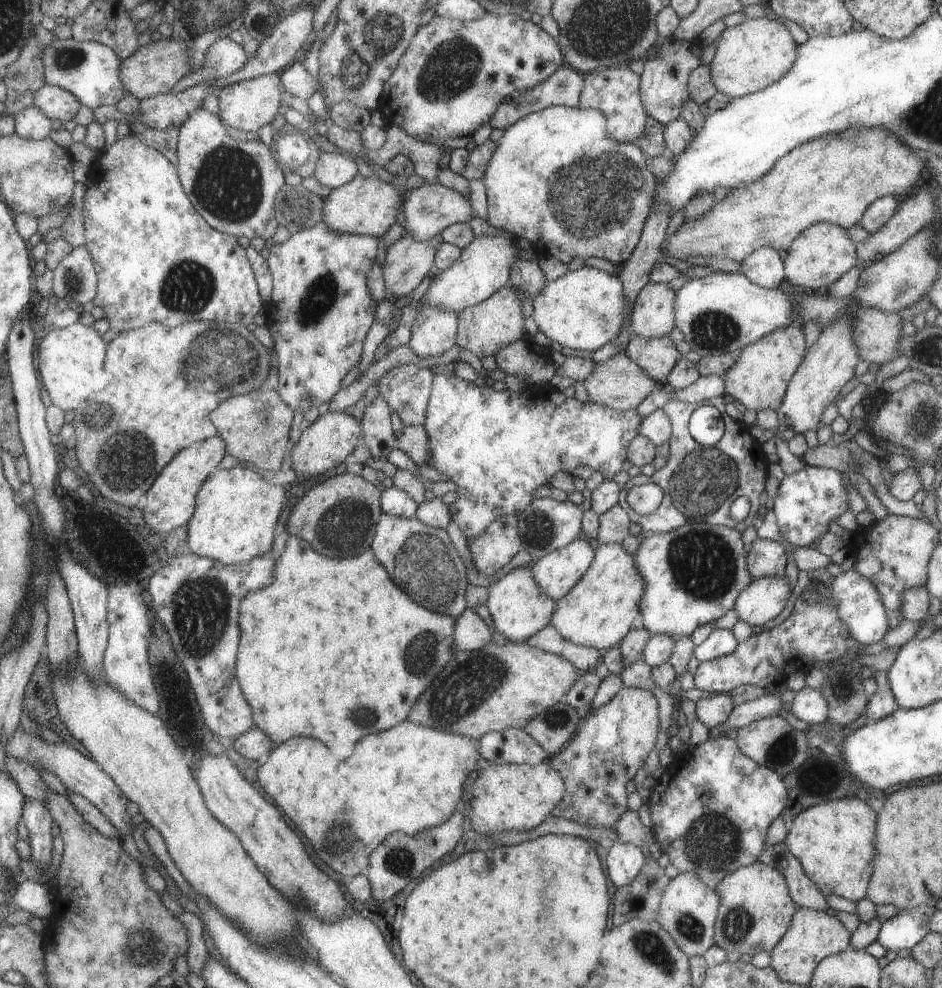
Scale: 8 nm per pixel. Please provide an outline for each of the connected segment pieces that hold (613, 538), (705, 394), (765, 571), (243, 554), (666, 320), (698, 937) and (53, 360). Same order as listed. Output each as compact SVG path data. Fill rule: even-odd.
M618 504L598 515L598 521L599 526L595 539L599 544L621 543L626 538L630 520Z
M699 375L689 386L667 394L671 399L698 403L724 394L724 378L719 375Z
M756 538L749 546L749 574L754 578L784 574L786 554L781 543Z
M239 464L217 470L205 479L196 496L196 512L186 523L186 551L226 565L261 557L273 542L273 528L285 504L283 487L267 484L260 475Z
M645 283L631 306L628 326L632 334L645 338L667 335L676 326L675 296L666 283Z
M694 872L679 873L669 879L662 892L655 920L672 936L687 957L701 957L714 944L714 922L719 896Z
M81 322L67 328L45 331L45 338L37 348L37 369L52 404L64 411L75 410L89 396L111 385L113 375L106 370L108 343L94 327Z

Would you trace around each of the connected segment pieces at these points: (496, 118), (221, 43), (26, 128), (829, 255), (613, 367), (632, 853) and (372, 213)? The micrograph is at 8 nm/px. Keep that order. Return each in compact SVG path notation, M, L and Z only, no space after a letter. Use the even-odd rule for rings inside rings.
M563 62L547 79L543 79L532 89L517 91L515 94L509 95L499 107L496 107L496 112L488 120L488 124L491 128L506 129L507 127L511 127L522 116L528 115L533 111L539 111L545 107L550 107L551 105L579 107L580 92L583 90L583 84L583 74L578 73L576 69Z
M228 37L218 38L205 49L201 66L189 71L188 75L185 74L171 88L171 92L177 94L196 83L226 77L234 70L240 69L247 57L240 44L231 41Z
M37 105L24 108L16 114L16 133L26 139L46 139L53 130L53 119Z
M829 221L810 224L792 240L786 254L784 278L793 287L806 291L822 292L828 289L834 280L855 264L855 246L847 232Z
M625 352L618 353L606 362L594 363L591 375L583 382L587 398L592 403L602 404L603 406L617 411L630 411L636 409L637 405L653 390L659 388L663 390L665 386L654 381L635 360L631 360Z
M615 842L606 855L606 866L612 888L629 884L644 863L642 850L631 843Z
M355 175L348 183L331 189L328 196L321 200L321 221L338 233L369 235L381 237L395 222L395 214L402 208L405 198L395 185L384 182L378 177Z

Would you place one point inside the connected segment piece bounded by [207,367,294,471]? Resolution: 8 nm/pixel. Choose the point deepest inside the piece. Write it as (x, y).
(254, 426)

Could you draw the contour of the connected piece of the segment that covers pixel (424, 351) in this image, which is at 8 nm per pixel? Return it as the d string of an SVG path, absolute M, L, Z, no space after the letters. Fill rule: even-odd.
M431 307L425 310L424 316L414 322L407 332L410 337L407 346L421 358L434 357L453 347L456 342L458 316L455 311L438 311Z

